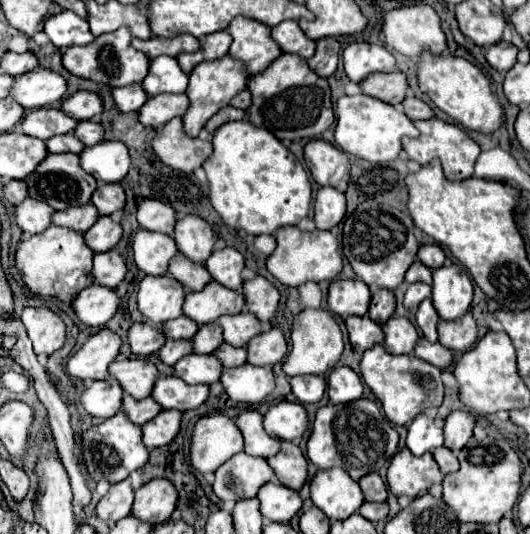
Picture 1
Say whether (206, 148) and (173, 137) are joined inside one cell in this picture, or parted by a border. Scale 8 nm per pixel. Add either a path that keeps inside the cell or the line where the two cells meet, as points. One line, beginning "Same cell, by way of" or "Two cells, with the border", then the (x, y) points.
Same cell, by way of (189, 145)

